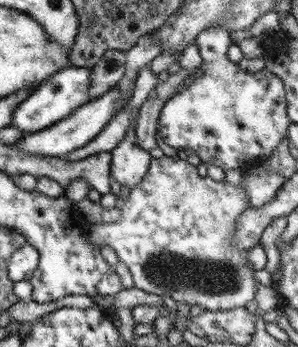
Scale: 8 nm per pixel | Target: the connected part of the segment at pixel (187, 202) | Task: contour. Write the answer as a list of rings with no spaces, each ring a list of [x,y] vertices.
[[[163,155],[160,158],[152,158],[149,161],[146,173],[142,176],[142,179],[130,189],[126,200],[122,202],[120,209],[121,216],[118,221],[114,223],[100,222],[100,224],[92,224],[81,236],[84,236],[91,244],[97,245],[98,247],[103,243],[109,245],[114,250],[119,261],[124,263],[128,268],[133,286],[136,289],[141,289],[146,293],[152,293],[161,297],[172,297],[174,302],[185,303],[189,306],[197,305],[200,306],[202,310],[207,311],[227,311],[228,309],[245,307],[252,301],[256,291],[256,285],[254,284],[255,278],[253,277],[254,271],[252,270],[250,262],[246,260],[246,255],[243,254],[244,251],[247,254],[247,250],[238,249],[234,243],[232,243],[231,235],[234,233],[235,223],[240,217],[240,214],[244,213],[244,210],[249,207],[247,198],[243,179],[238,185],[232,185],[226,182],[226,180],[215,181],[209,176],[199,177],[198,174],[196,174],[196,168],[188,164],[186,160],[181,160],[180,158],[172,159]]]

